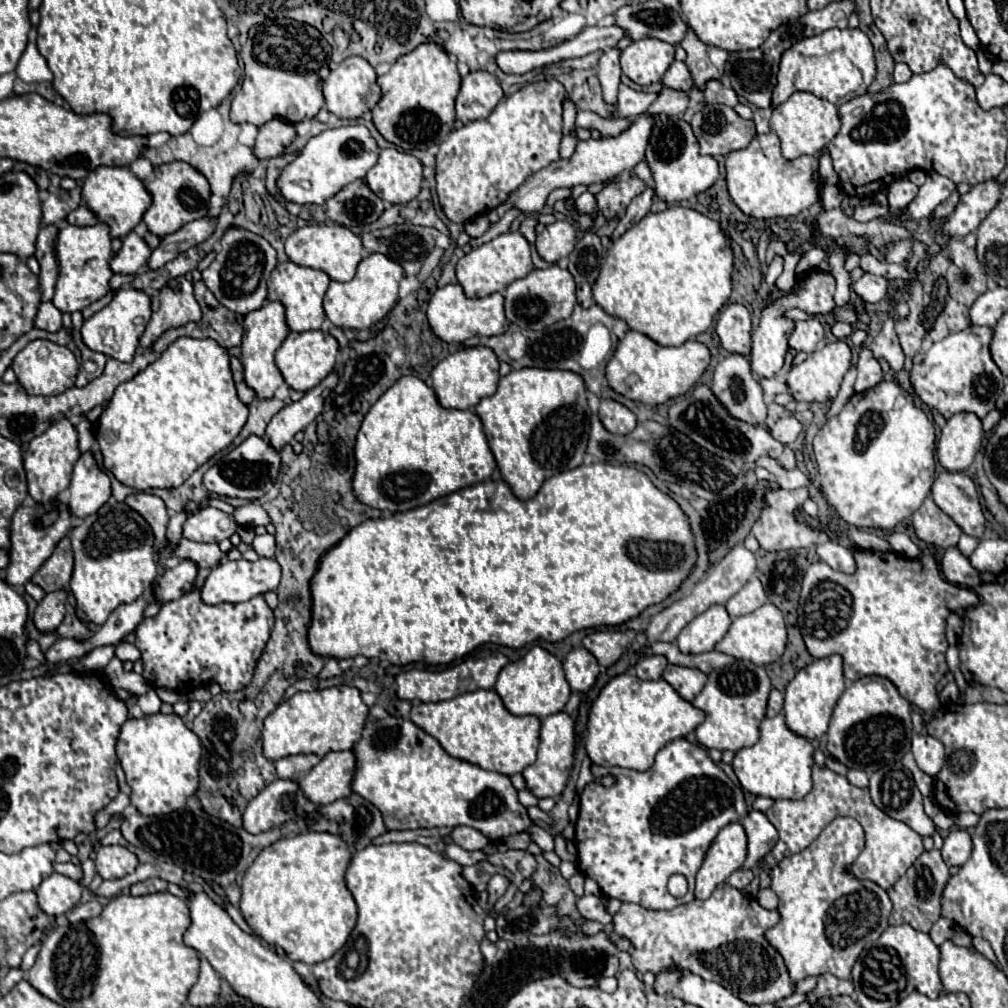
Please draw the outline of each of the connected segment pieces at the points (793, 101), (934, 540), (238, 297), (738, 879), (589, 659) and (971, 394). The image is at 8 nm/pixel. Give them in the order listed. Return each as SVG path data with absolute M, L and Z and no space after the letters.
M793 93L785 103L773 109L771 131L781 139L781 153L785 159L797 159L801 155L817 155L839 133L837 107L827 99L819 99L811 93Z
M927 497L917 513L913 513L913 529L921 541L941 549L955 547L963 533L961 527L933 503L931 497Z
M229 229L221 237L221 249L215 257L215 261L201 273L203 283L211 289L211 293L217 297L221 305L225 305L229 311L247 315L251 311L261 309L261 305L267 299L267 279L271 271L277 267L277 253L257 233L249 233L247 229Z
M737 869L735 873L731 873L727 883L731 887L735 887L735 889L743 889L743 887L747 887L751 883L751 879L753 879L753 871L751 869Z
M579 647L565 657L563 671L573 693L587 693L599 675L599 665L587 649Z
M971 325L933 343L927 351L917 353L913 357L913 369L909 375L917 397L927 407L937 409L945 419L953 417L955 413L975 413L979 419L983 419L991 409L995 409L995 401L1005 379L989 355L989 343L991 329Z

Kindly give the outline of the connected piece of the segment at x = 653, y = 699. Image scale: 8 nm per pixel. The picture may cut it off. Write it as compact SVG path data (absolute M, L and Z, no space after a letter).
M623 673L619 677L613 677L601 689L591 707L585 751L595 765L647 771L653 765L655 755L667 743L687 737L703 719L705 713L683 701L677 691L663 679L641 681L635 675Z

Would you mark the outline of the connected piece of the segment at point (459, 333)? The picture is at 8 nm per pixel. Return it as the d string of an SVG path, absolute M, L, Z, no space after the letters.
M445 285L439 287L427 307L427 321L433 333L445 343L463 343L469 337L491 337L501 335L505 331L505 313L503 313L503 295L493 293L483 299L467 299L461 285Z

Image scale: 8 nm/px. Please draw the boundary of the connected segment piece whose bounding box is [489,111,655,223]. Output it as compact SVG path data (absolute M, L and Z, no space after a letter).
M647 111L641 113L639 117L631 119L631 125L627 129L623 129L617 137L599 137L599 139L587 139L587 141L579 141L575 153L565 161L553 161L549 163L545 169L537 171L533 177L529 177L515 193L509 195L509 199L499 205L497 209L493 209L489 213L491 223L499 221L503 217L503 213L509 207L517 207L521 213L539 213L547 201L547 195L557 189L557 187L569 187L573 189L575 185L591 185L591 183L603 183L607 179L617 177L623 171L631 171L637 163L641 163L645 159L645 149L651 137L655 125L655 115L649 115Z

